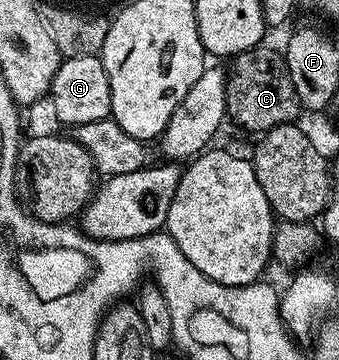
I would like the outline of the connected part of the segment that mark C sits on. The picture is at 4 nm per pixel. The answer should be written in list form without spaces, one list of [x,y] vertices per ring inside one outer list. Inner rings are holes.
[[[258,46],[232,57],[230,64],[233,65],[228,65],[225,81],[228,119],[256,134],[267,133],[275,126],[294,123],[298,119],[296,116],[303,112],[284,55],[265,47]]]

